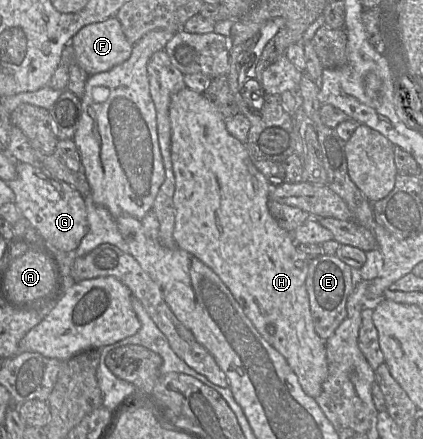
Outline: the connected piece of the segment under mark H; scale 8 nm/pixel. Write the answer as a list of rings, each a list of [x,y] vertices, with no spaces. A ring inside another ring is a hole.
[[[184,87],[179,92],[175,93],[171,97],[169,105],[169,119],[171,127],[171,159],[175,176],[175,192],[173,195],[175,224],[173,238],[176,246],[198,258],[219,276],[261,336],[286,359],[289,366],[297,375],[303,391],[308,396],[316,399],[320,395],[322,385],[328,376],[328,364],[326,356],[326,340],[321,339],[314,329],[314,323],[310,312],[309,295],[306,288],[309,263],[315,256],[301,252],[293,241],[292,233],[280,228],[275,219],[271,216],[268,209],[271,188],[267,179],[255,167],[245,143],[240,142],[228,133],[226,129],[226,120],[204,94],[197,93],[187,87]]]

